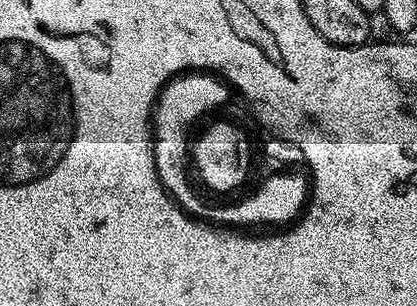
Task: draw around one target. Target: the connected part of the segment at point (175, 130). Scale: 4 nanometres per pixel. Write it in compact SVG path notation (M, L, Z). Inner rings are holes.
M182 65L182 69L170 69L162 81L158 81L158 89L154 89L154 97L150 97L150 106L146 109L146 145L150 145L150 165L154 169L154 181L158 181L158 189L162 197L170 201L170 209L178 213L178 217L186 217L190 225L198 225L198 229L210 229L210 233L226 233L230 237L242 237L242 241L274 241L274 237L287 237L294 229L302 229L302 221L310 217L310 209L314 209L314 201L318 201L318 173L314 173L314 161L306 154L306 149L298 145L298 141L290 141L286 133L278 133L262 113L258 113L258 105L250 101L246 89L228 76L222 69L214 69L214 65Z

